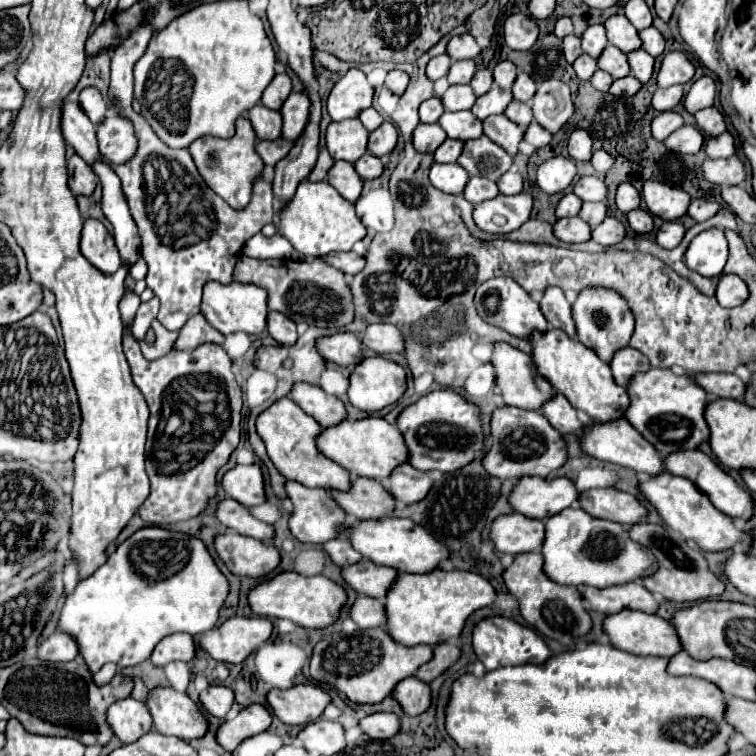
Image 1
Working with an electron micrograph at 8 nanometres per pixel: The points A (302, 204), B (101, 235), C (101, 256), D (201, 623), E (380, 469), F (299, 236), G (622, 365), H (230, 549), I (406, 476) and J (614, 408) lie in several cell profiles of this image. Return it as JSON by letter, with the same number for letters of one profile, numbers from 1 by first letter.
{"A":1,"B":2,"C":2,"D":3,"E":4,"F":1,"G":5,"H":6,"I":7,"J":8}

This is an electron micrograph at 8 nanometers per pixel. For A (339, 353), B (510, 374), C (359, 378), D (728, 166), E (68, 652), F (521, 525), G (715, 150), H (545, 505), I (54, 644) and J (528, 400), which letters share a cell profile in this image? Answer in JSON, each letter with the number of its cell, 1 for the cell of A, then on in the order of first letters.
{"A":1,"B":2,"C":3,"D":4,"E":5,"F":6,"G":7,"H":8,"I":5,"J":2}

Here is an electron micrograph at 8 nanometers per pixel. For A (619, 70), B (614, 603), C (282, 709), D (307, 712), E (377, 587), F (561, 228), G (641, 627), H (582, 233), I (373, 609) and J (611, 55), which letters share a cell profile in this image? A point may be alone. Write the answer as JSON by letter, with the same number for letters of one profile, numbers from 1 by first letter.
{"A":1,"B":2,"C":3,"D":3,"E":4,"F":5,"G":6,"H":5,"I":7,"J":1}

